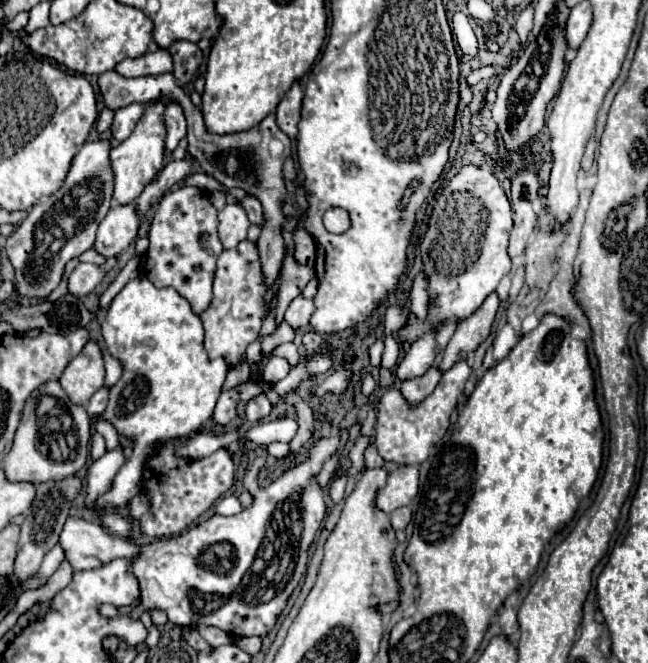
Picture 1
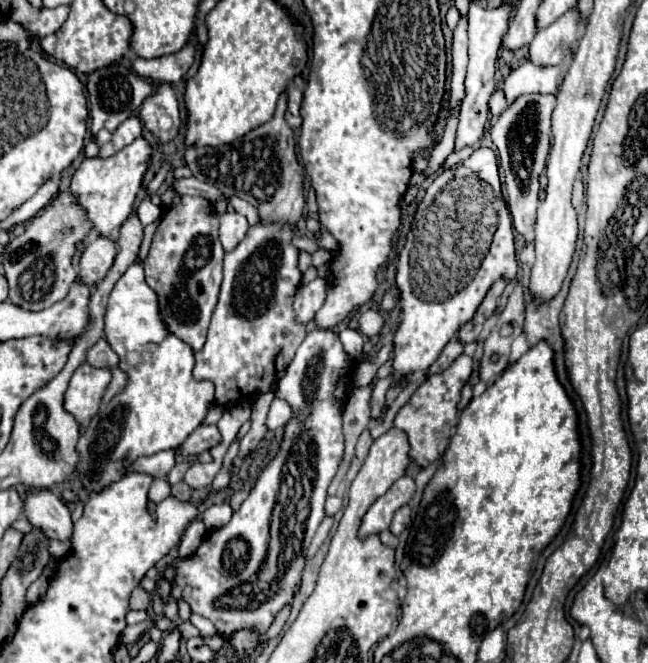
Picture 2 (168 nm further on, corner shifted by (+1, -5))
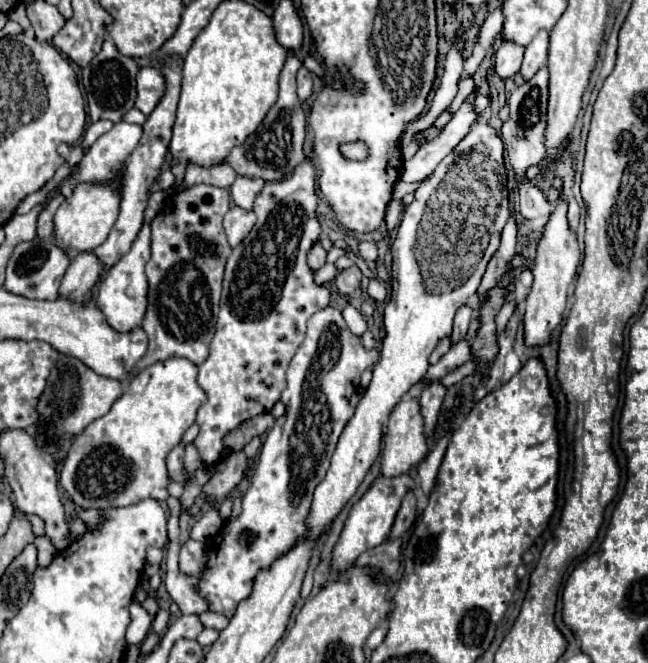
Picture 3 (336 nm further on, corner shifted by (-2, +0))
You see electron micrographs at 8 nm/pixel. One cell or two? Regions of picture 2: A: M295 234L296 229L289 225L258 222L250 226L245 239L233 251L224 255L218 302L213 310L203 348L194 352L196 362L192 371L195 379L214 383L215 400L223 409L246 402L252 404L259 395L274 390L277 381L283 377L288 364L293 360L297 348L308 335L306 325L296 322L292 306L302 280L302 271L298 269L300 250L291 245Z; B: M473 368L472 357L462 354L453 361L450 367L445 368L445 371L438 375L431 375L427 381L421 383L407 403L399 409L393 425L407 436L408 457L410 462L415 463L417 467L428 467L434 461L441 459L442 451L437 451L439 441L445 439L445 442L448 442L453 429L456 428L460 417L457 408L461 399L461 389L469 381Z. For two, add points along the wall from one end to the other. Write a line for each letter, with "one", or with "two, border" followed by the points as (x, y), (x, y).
A: one
B: one

